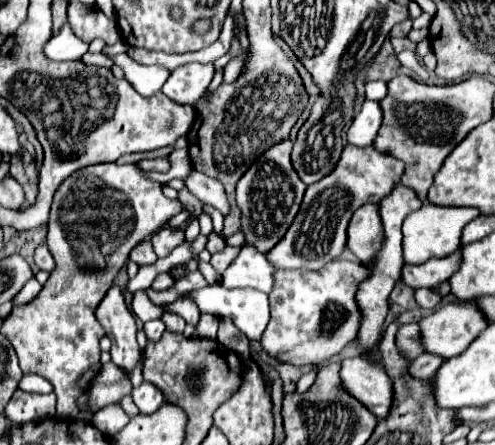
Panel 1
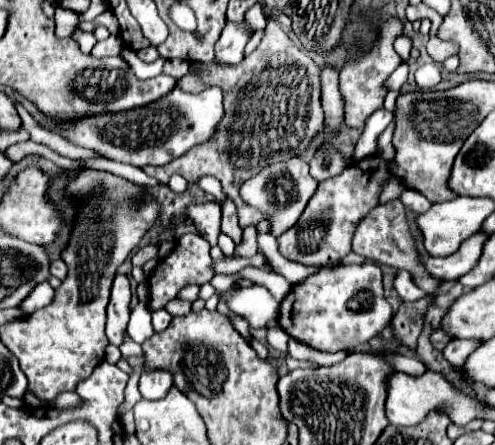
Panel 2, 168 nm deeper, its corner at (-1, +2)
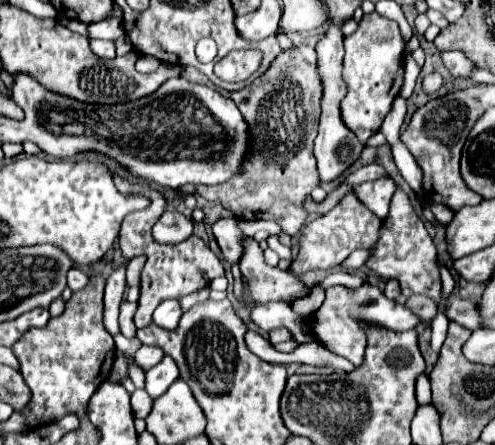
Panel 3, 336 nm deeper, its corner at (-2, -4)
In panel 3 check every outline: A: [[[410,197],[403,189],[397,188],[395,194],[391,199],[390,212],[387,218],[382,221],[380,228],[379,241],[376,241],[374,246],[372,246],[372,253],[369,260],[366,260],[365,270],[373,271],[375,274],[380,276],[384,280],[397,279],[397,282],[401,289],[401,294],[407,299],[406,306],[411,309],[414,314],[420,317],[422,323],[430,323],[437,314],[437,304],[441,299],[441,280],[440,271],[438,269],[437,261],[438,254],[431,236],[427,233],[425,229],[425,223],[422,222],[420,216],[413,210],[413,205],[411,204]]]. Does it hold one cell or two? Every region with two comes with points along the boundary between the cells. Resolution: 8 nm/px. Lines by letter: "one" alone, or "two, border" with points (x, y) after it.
A: two, border (408, 298), (413, 294), (422, 294), (431, 297), (437, 303)

